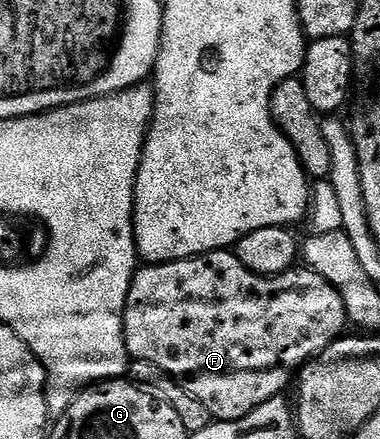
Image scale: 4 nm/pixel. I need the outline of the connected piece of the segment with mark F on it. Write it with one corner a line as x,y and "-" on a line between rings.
222,250
207,252
204,256
194,256
191,260
176,260
170,264
150,264
138,267
133,273
133,281
125,303
125,348
133,360
146,360
162,368
167,375
180,378
183,390
187,390
191,398
199,398
199,402
203,402
203,406
211,410
214,421
242,420
247,418
247,414
263,406
263,402
282,395
286,391
284,388
289,384
289,371
292,368
300,369
320,352
327,350
327,346
340,340
346,331
345,324
349,323
350,318
344,308
339,290
327,278
321,277
309,267
294,266
288,272
278,276
260,276
247,270
247,266
243,266
243,262
239,262
239,258
232,251

